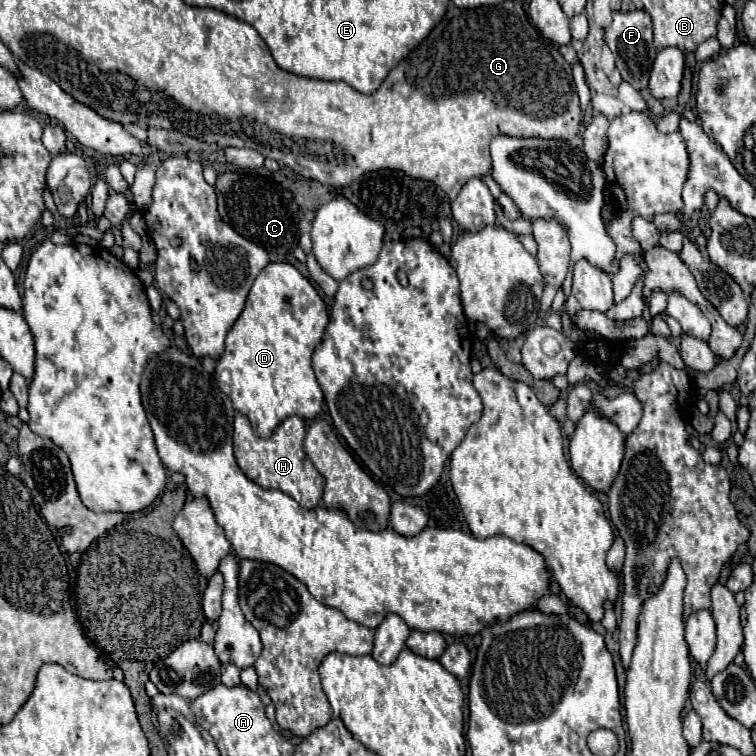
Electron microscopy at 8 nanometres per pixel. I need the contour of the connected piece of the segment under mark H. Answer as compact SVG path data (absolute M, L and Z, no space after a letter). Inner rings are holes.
M235 413L235 433L233 433L233 447L235 447L235 459L241 471L255 481L257 485L265 489L279 489L287 495L291 495L301 507L313 509L321 503L323 475L315 469L315 465L309 461L309 457L303 451L303 439L305 439L305 421L301 417L287 417L277 429L271 433L271 437L261 439L253 433L249 419L245 415Z

